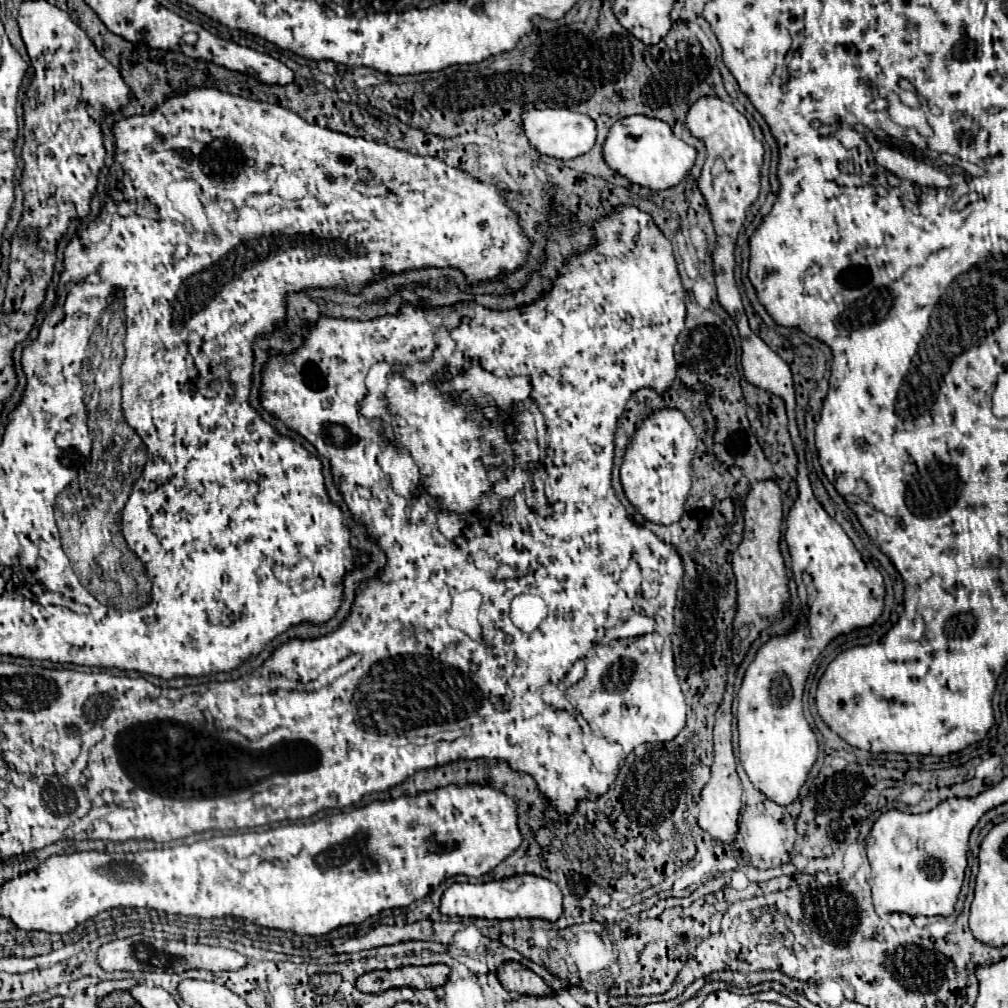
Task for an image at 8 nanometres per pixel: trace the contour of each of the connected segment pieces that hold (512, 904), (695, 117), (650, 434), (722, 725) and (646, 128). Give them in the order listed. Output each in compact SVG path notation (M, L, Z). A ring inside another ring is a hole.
M523 874L517 876L517 886L507 890L501 880L491 880L485 884L451 884L441 896L443 916L461 918L487 918L487 920L513 920L513 918L539 918L555 922L561 916L561 890L555 882L541 876Z
M705 96L697 100L687 114L687 128L693 136L705 142L707 160L699 178L699 190L705 196L711 220L717 232L717 248L713 252L715 282L721 306L731 316L743 316L743 302L735 282L735 242L745 222L749 206L757 200L761 190L761 166L763 166L763 144L753 136L747 118L729 102L717 96Z
M663 408L653 412L645 424L633 434L629 452L625 454L621 466L621 482L629 502L651 522L673 524L683 516L685 496L689 496L689 476L691 460L697 446L697 436L693 434L687 418L673 410Z
M731 694L723 696L723 702L715 714L715 730L713 730L713 740L715 740L715 760L711 766L711 780L701 792L699 800L699 826L709 832L715 840L721 840L725 844L731 844L737 836L737 822L739 822L739 812L741 812L741 782L735 770L735 756L733 756L733 746L731 746Z
M627 116L613 124L605 148L603 148L605 162L617 170L621 176L629 178L639 186L647 186L651 190L665 190L677 186L693 168L697 150L683 140L679 140L669 124L649 118L649 116Z

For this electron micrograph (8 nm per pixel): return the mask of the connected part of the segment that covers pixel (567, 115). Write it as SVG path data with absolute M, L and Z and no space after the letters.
M545 108L545 110L531 110L523 116L523 130L529 138L529 142L547 156L559 158L559 160L571 160L585 152L589 152L595 146L597 130L595 120L587 114L571 112L567 108Z

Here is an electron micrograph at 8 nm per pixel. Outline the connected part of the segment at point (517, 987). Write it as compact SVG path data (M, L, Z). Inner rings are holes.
M505 962L499 968L499 982L505 990L525 994L525 996L551 996L553 990L529 968L521 966L519 962Z

